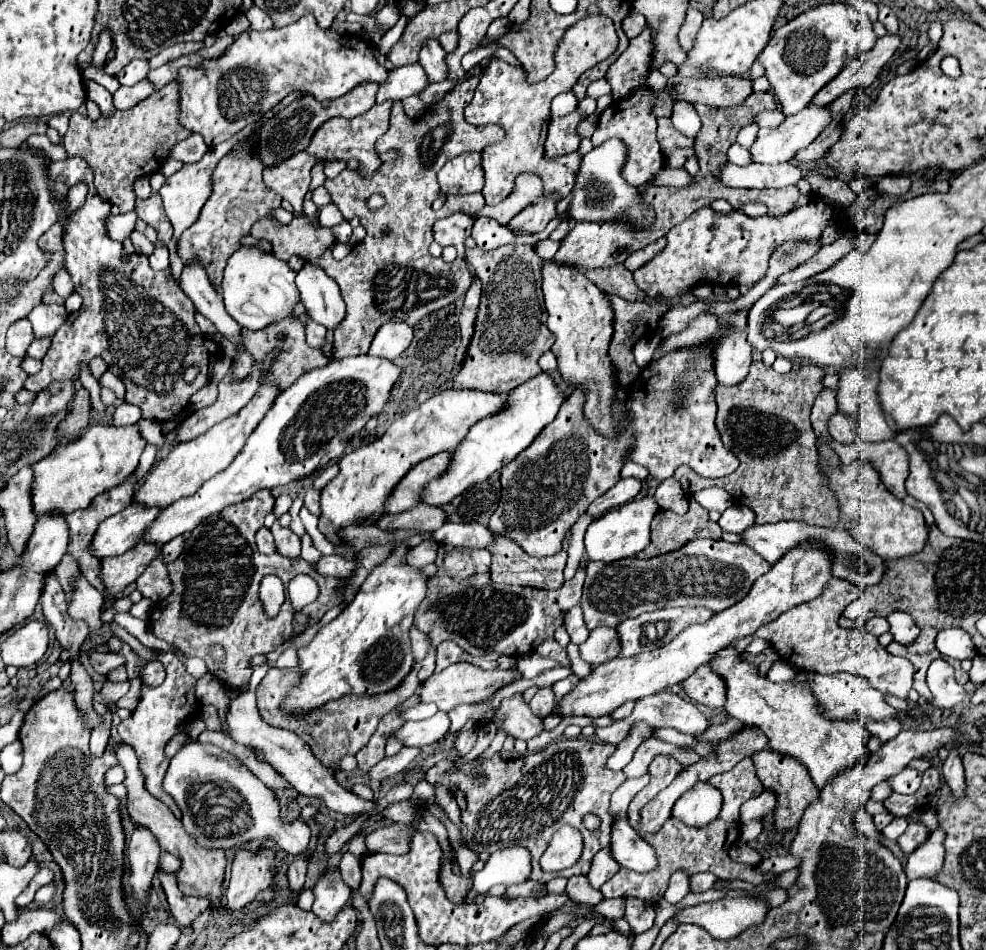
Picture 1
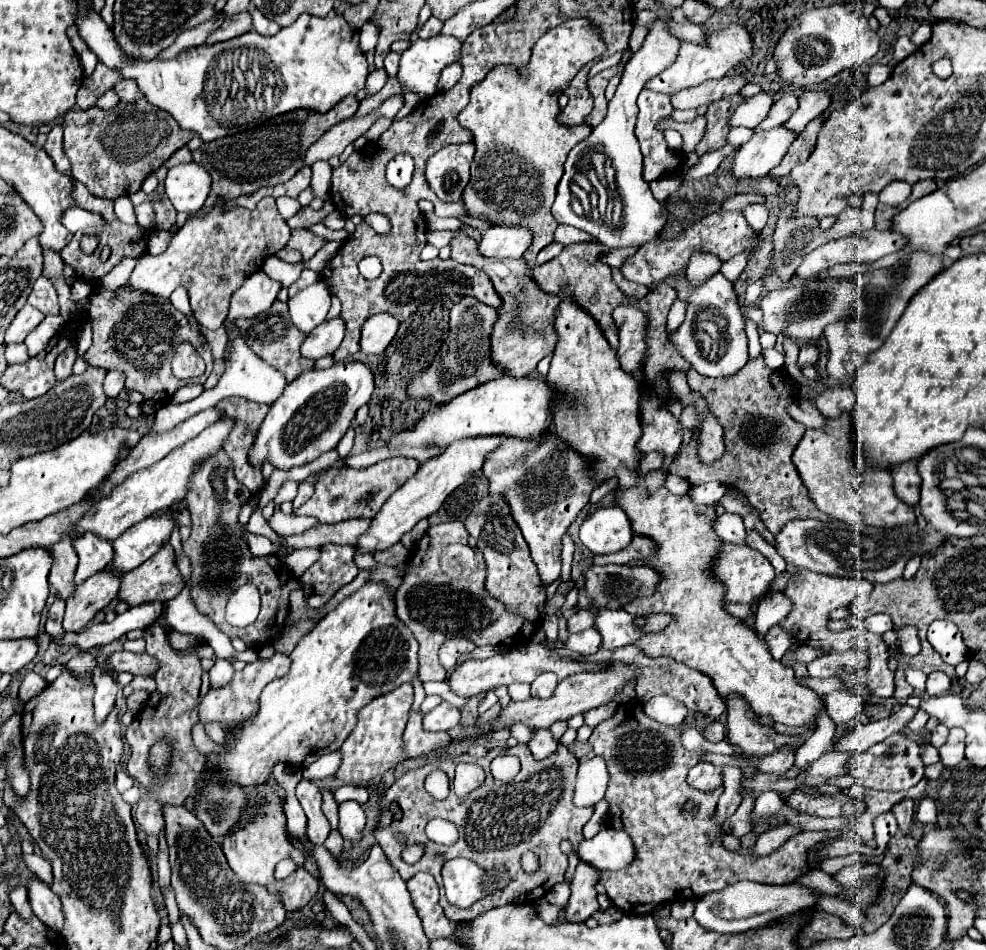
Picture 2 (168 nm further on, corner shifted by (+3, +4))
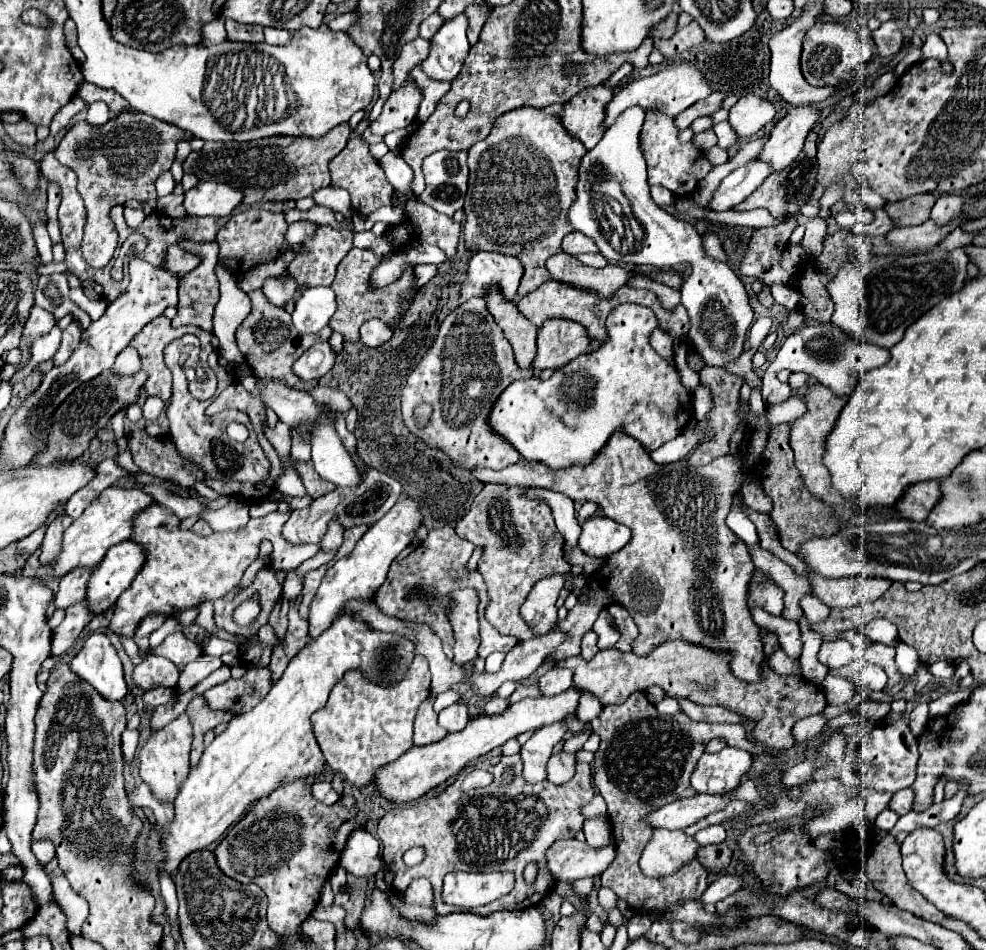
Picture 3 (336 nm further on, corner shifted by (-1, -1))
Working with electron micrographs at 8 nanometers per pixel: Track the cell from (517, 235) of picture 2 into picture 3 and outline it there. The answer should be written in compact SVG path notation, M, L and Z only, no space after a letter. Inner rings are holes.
M476 252L470 258L466 282L460 290L460 302L466 302L472 296L482 296L484 286L498 284L508 298L516 296L524 274L524 266L518 256L500 254L500 252Z

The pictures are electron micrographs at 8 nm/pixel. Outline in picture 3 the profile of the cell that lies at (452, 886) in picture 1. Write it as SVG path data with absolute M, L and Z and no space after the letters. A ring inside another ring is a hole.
M512 754L512 756L502 756L502 760L494 766L488 766L488 772L494 774L494 782L486 788L478 788L478 790L470 790L470 792L460 792L460 780L464 778L464 774L468 774L472 768L476 768L476 764L466 766L454 784L450 784L442 794L434 796L434 798L422 798L412 806L404 806L404 808L394 808L390 812L386 812L380 822L378 822L378 838L382 842L382 856L384 858L392 858L396 860L396 882L394 882L394 890L406 890L408 884L414 878L428 878L432 882L434 888L434 904L438 914L448 914L450 910L454 910L452 906L444 904L440 894L442 894L442 880L448 872L452 870L476 870L476 872L492 872L492 870L510 870L516 874L516 886L512 890L512 894L508 894L506 898L500 898L496 902L490 902L490 906L484 908L476 908L476 914L490 914L496 910L524 910L528 906L538 906L542 902L542 898L546 894L552 892L556 880L552 878L552 872L546 866L546 850L556 842L556 840L568 840L574 838L584 824L584 814L582 814L582 806L586 806L592 798L594 798L594 788L592 788L592 768L590 764L576 764L576 774L570 782L556 786L548 780L538 782L538 784L528 784L522 778L522 758L520 754ZM504 766L512 766L514 770L514 780L510 784L502 784L500 774ZM412 846L424 846L426 848L426 858L422 864L418 864L418 870L412 870L408 866L404 866L402 862L402 854L412 848ZM528 862L536 862L540 872L538 872L538 882L534 882L532 886L528 886L522 878L522 870Z

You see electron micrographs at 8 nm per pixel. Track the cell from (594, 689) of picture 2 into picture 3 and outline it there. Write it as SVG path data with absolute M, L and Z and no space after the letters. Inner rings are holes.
M570 688L556 698L524 698L512 706L508 706L502 714L496 716L476 716L468 722L468 726L460 732L446 734L444 740L428 746L412 746L406 754L402 754L396 762L384 766L380 774L376 774L376 786L382 796L386 796L392 802L408 802L424 796L434 786L442 784L446 778L456 776L470 760L478 760L490 750L504 746L508 740L516 738L518 734L538 730L542 726L562 722L566 716L574 714L580 702L582 690Z

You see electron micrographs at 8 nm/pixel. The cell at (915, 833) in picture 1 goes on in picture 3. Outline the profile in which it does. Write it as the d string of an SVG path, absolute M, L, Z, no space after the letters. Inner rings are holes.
M898 790L894 796L892 796L892 802L890 802L890 808L902 816L902 814L908 814L912 810L912 802L914 802L914 792L912 790Z

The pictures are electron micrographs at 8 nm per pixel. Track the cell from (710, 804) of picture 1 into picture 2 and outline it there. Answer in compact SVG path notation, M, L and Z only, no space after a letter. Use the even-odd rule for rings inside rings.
M698 763L688 773L688 785L700 789L700 791L712 791L722 785L722 769L714 767L712 763Z

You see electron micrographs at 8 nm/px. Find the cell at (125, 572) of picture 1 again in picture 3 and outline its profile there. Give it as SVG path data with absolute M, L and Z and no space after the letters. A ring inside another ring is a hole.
M86 600L76 602L74 606L68 606L64 622L54 630L54 640L52 640L52 656L64 654L68 648L72 648L74 640L82 634L82 630L94 620L96 616L92 614L90 606Z

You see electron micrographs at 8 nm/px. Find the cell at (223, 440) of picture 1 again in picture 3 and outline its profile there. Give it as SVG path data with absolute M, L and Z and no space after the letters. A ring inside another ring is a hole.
M112 486L106 488L86 510L80 518L74 520L74 524L64 530L64 540L62 540L62 552L56 558L56 562L52 564L52 576L60 578L64 574L68 574L72 568L76 566L88 566L94 568L102 562L104 554L118 542L124 542L130 538L132 528L134 528L134 518L144 512L148 506L156 504L156 500L144 492L142 486L136 488L120 488L120 486Z

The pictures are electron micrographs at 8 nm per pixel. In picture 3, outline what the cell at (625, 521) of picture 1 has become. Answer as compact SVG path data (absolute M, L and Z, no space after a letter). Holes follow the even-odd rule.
M594 516L582 524L580 548L588 556L604 558L622 550L630 540L630 530L606 516Z

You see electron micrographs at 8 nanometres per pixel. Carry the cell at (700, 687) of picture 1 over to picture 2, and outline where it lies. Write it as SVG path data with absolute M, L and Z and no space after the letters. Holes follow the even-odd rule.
M554 643L554 651L558 651L560 655L568 655L568 657L576 657L576 659L582 659L582 661L594 661L594 663L604 663L604 661L624 661L626 665L636 665L636 669L640 669L640 677L636 681L636 697L646 703L650 697L656 697L656 695L670 695L678 701L682 701L690 711L698 711L702 715L708 715L708 717L714 717L718 719L724 711L726 711L726 705L724 701L720 699L720 695L716 693L712 681L704 675L704 673L698 673L686 665L680 665L668 657L658 657L658 659L652 659L652 657L646 657L636 645L626 645L624 649L616 649L616 651L604 651L600 649L598 653L590 655L590 657L582 657L582 655L572 655L564 643Z

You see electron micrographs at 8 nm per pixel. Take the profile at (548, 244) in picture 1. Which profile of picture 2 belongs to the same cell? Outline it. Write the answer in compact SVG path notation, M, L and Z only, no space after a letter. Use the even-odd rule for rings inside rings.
M550 243L548 247L544 247L544 249L538 253L536 265L542 265L542 263L546 263L546 261L558 257L558 253L562 253L562 249L564 249L564 245L560 245L560 243Z

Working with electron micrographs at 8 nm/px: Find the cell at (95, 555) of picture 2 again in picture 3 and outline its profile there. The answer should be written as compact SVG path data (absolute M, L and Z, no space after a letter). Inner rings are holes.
M78 566L76 570L68 572L62 580L60 580L60 590L54 596L54 606L66 610L68 606L80 602L82 598L86 598L86 586L90 580L94 568L82 568Z

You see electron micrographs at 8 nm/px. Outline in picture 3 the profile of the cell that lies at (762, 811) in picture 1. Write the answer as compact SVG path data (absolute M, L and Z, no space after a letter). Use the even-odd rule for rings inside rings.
M818 714L818 716L808 716L808 718L798 720L798 722L794 724L794 730L792 730L794 740L796 740L798 744L806 744L806 742L814 740L814 736L820 734L820 730L824 728L824 724L826 724L826 718L824 718L822 714Z

